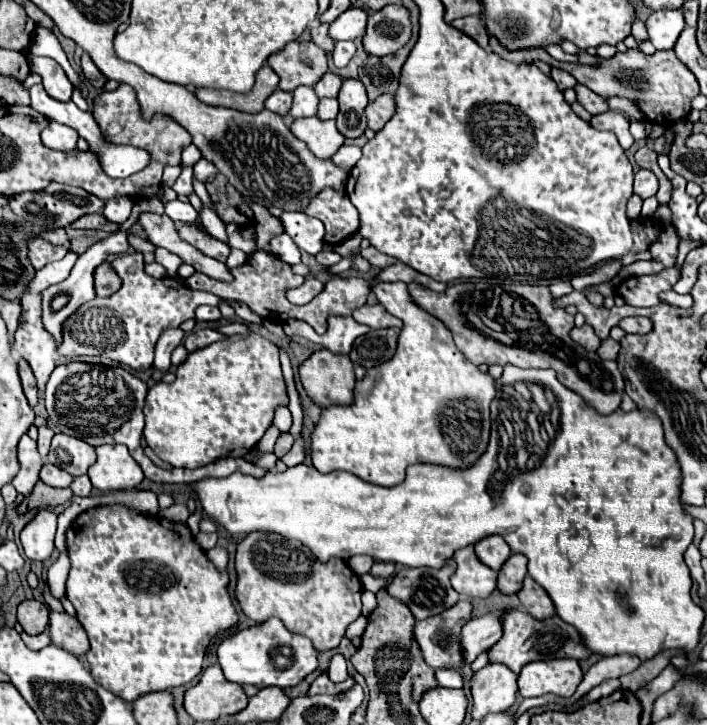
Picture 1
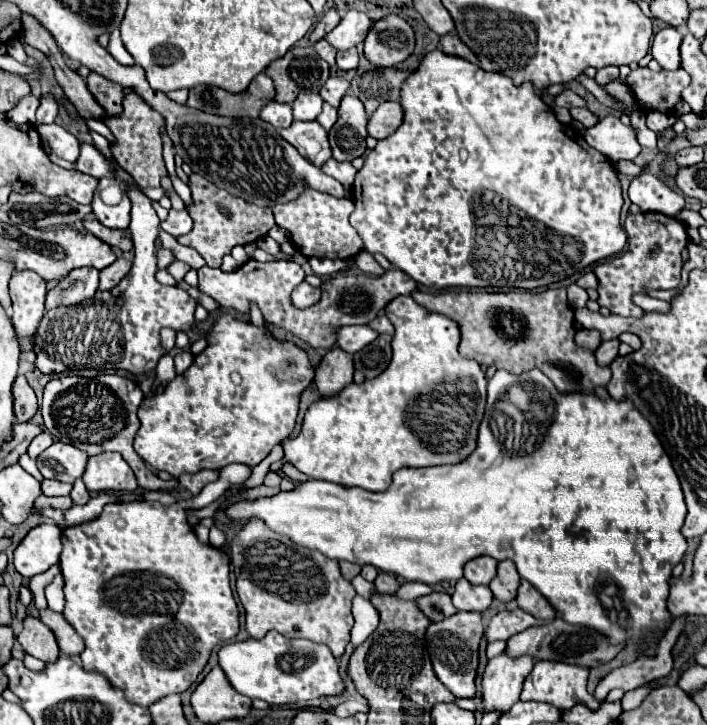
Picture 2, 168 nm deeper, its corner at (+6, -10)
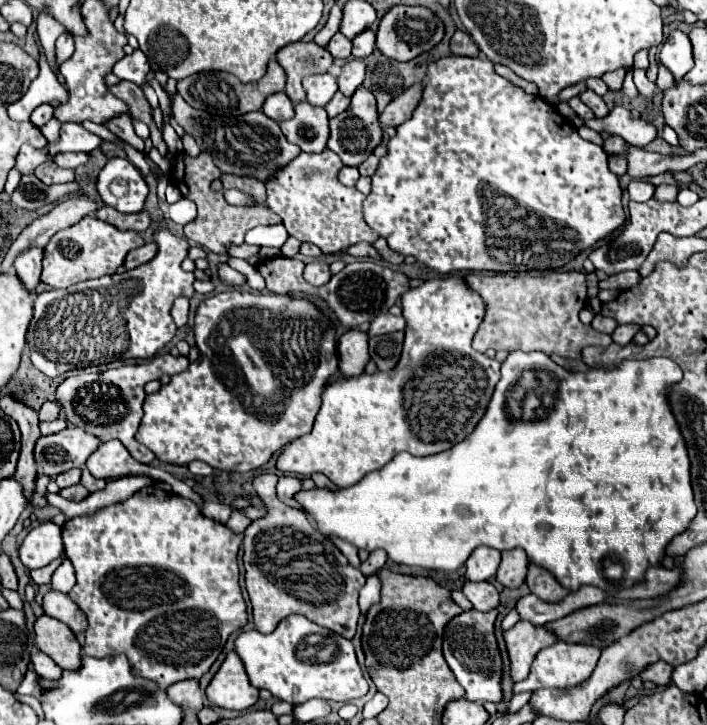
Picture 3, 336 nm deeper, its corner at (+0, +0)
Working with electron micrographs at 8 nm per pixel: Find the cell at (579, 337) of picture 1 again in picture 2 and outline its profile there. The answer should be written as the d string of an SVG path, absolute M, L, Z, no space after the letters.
M581 329L581 331L577 331L575 339L577 339L577 345L581 345L581 347L589 347L591 351L595 351L595 349L601 345L601 335L599 335L599 331Z

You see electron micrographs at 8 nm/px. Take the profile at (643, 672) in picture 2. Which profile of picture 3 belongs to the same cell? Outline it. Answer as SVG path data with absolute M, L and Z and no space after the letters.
M657 661L655 665L647 665L647 669L643 669L639 677L641 681L651 681L655 685L667 685L671 681L671 673L673 673L673 667L669 663Z

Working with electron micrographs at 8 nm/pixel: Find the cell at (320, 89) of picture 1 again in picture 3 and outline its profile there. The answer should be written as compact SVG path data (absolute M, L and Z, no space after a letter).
M351 59L341 67L341 73L337 77L337 87L345 97L351 97L355 89L363 83L363 77L365 77L365 63Z

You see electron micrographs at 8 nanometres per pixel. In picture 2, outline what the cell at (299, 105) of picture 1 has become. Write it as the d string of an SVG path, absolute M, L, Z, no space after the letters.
M301 93L293 101L293 117L299 121L313 121L321 113L321 105L323 105L323 99L319 93L309 93L309 95Z

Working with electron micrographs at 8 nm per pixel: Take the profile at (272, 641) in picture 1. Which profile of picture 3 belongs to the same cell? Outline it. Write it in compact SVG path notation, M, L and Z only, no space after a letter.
M303 615L283 619L269 635L263 635L255 629L241 633L235 639L235 653L243 661L253 687L267 689L277 699L291 705L299 705L315 697L347 703L363 697L369 689L357 663L353 643L325 627L315 625Z

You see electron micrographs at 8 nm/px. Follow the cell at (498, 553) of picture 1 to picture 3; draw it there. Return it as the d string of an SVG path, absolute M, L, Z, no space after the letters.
M477 547L467 559L465 577L469 581L487 581L495 577L501 563L501 553L493 547Z

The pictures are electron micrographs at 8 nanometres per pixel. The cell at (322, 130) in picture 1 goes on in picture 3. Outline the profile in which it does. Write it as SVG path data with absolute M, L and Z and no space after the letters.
M301 101L295 105L295 117L283 121L281 129L291 143L301 147L301 151L319 153L327 147L329 117L323 107L311 107Z

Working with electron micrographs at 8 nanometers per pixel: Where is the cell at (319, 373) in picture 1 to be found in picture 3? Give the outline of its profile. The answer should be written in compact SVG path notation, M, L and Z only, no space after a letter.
M351 329L339 337L337 353L339 353L339 371L343 377L355 377L361 375L365 369L365 363L369 361L367 351L367 333Z

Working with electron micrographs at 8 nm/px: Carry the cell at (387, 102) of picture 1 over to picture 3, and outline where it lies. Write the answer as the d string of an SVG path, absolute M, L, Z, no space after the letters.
M423 83L411 85L411 89L405 89L399 97L395 97L395 101L391 101L385 111L379 115L379 123L391 125L391 127L399 127L401 123L405 123L407 119L411 119L413 109L417 107L419 99L421 99L421 91L423 91Z

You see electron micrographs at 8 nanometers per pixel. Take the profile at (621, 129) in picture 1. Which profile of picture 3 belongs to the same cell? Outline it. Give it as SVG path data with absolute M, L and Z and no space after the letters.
M621 105L613 107L607 117L595 117L591 121L573 119L575 127L579 127L581 123L589 125L591 129L595 129L601 135L621 135L633 147L645 147L657 135L653 123L647 123L645 119L633 119L631 111Z

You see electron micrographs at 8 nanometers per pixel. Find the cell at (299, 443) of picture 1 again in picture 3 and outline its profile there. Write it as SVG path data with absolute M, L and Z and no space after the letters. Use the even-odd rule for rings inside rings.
M263 473L253 481L261 503L267 513L261 519L251 521L243 533L243 563L245 563L245 583L253 605L255 629L261 633L271 633L281 619L289 615L303 615L313 623L341 633L353 639L359 621L359 589L365 585L365 577L359 569L353 569L347 557L335 547L335 543L321 535L299 509L283 505L275 497L277 475ZM311 555L321 555L321 571L313 565Z

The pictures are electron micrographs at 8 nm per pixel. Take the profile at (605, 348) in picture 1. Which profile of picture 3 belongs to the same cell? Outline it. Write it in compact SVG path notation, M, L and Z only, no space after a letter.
M619 325L613 333L611 333L611 337L613 337L613 343L617 343L617 345L627 345L627 343L631 343L631 339L633 339L633 335L639 331L639 325Z

